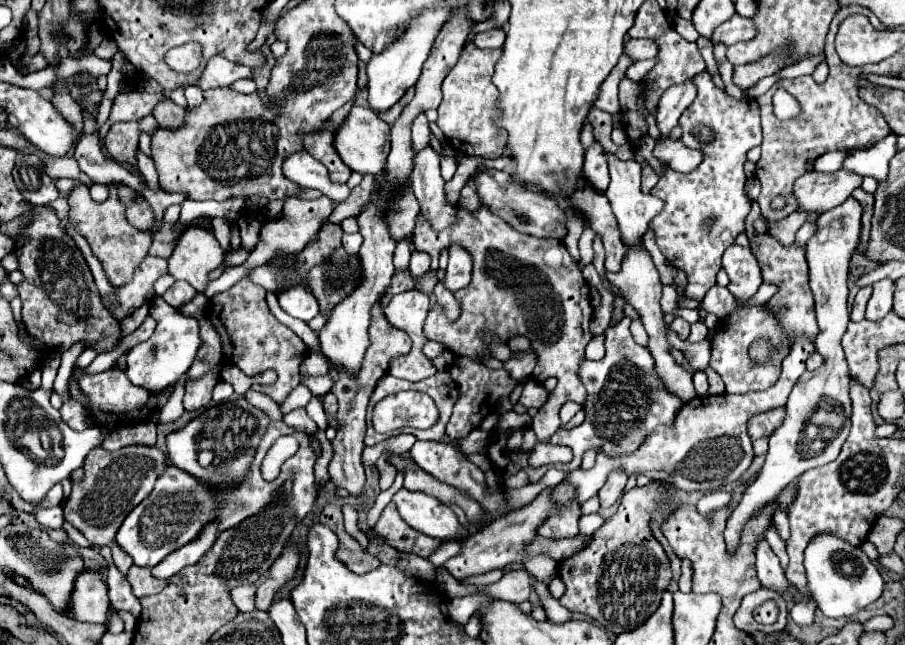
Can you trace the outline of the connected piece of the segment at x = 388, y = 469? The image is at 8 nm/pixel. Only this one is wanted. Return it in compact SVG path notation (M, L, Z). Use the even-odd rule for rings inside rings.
M385 451L376 462L379 473L379 487L381 491L387 490L391 487L397 474L396 468L386 462L388 455L391 454L392 452Z

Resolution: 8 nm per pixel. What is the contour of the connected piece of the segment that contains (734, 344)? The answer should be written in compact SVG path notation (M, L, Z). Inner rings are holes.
M738 307L734 313L730 313L728 317L720 319L716 323L716 335L712 339L712 357L710 357L710 367L722 377L724 385L726 385L726 393L734 393L734 395L744 395L744 393L752 393L752 391L764 391L768 387L774 385L774 381L780 375L780 363L782 359L788 355L788 351L780 347L780 351L774 355L774 361L768 365L754 365L748 359L748 345L756 339L756 337L768 337L774 341L774 345L780 347L780 339L782 333L778 329L778 323L762 311L762 307Z

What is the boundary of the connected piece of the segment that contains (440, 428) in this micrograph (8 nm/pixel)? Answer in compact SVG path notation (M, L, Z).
M438 421L434 427L426 429L426 431L418 431L418 429L412 429L412 435L416 435L416 439L428 439L428 441L442 441L446 437L446 431L444 431L444 423Z

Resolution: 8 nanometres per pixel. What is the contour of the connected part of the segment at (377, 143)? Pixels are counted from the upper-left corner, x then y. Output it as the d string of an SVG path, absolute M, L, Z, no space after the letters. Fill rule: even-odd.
M354 105L350 109L350 113L346 115L346 119L336 127L334 131L334 147L340 155L340 159L358 173L370 173L370 175L378 175L384 165L386 165L386 157L388 157L388 137L390 137L390 125L386 121L382 121L380 117L376 117L376 113L368 107L360 107Z

